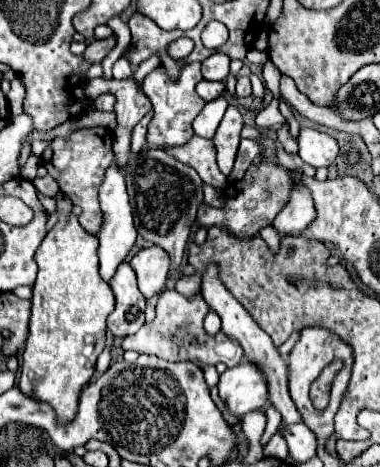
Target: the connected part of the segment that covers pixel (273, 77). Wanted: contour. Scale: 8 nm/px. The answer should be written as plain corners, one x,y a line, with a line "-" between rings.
267,61
263,65
263,81
265,81
265,87
275,95
275,97
281,97
279,90
279,81
281,78
281,71
277,71
277,67

